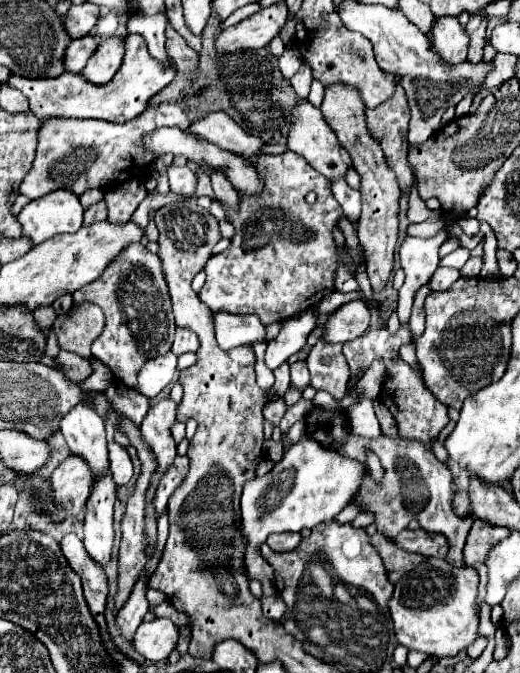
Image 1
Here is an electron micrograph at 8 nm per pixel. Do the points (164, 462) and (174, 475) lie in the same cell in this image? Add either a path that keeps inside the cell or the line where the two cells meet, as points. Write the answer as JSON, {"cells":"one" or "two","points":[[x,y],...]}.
{"cells":"two","points":[[157,520],[153,507],[153,497],[161,477],[173,464],[177,455]]}

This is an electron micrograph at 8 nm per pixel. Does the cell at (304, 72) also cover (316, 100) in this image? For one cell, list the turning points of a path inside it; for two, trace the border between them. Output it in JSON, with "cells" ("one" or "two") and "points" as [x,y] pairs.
{"cells":"two","points":[[307,99],[310,93],[311,83],[313,79]]}

